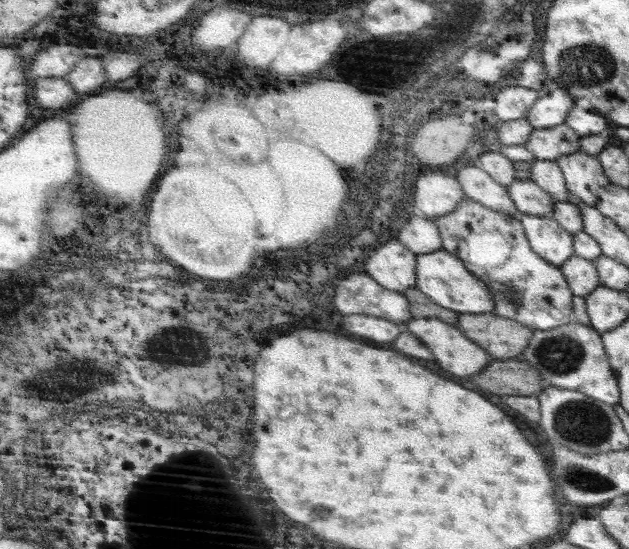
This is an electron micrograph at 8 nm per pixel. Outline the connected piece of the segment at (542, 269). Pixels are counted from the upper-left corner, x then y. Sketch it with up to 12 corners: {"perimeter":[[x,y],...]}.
{"perimeter":[[464,198],[442,250],[530,330],[574,320],[560,270],[516,214]]}

